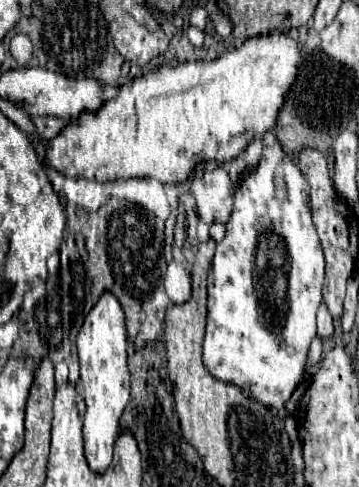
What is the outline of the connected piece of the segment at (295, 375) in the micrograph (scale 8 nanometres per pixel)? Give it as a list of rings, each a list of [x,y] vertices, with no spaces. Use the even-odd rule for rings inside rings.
[[[279,143],[263,147],[259,165],[247,173],[247,177],[243,177],[241,185],[237,187],[235,207],[227,223],[227,233],[225,239],[217,243],[215,259],[207,277],[209,315],[203,343],[203,363],[209,373],[213,373],[213,377],[223,383],[241,387],[245,395],[261,401],[263,405],[281,409],[305,373],[307,351],[311,339],[315,337],[315,313],[323,301],[323,281],[325,259],[315,225],[311,221],[309,183],[299,167],[291,161],[291,157],[285,155]],[[295,277],[297,287],[271,287],[277,279],[289,283]]]

